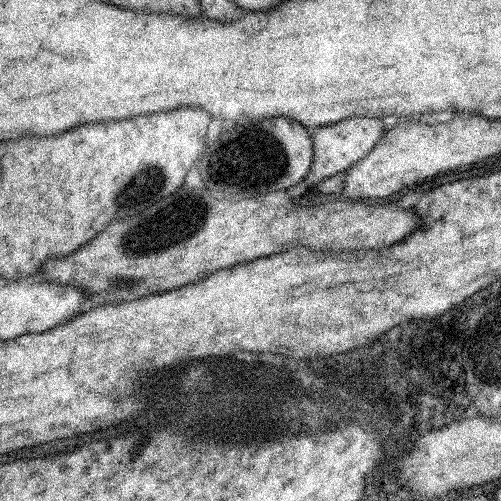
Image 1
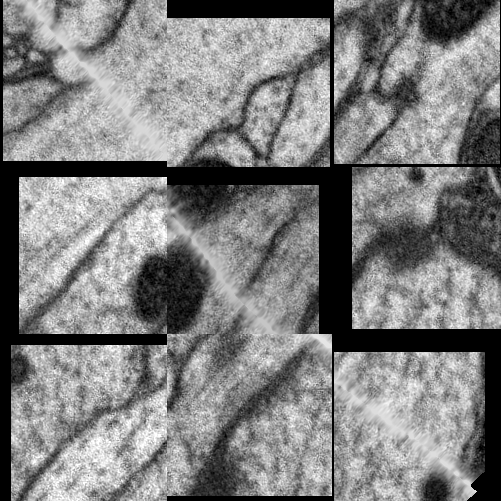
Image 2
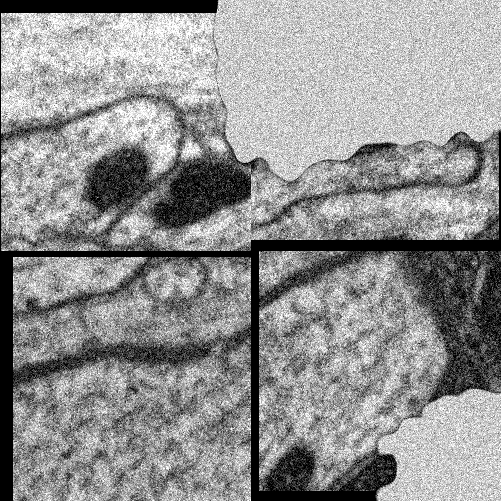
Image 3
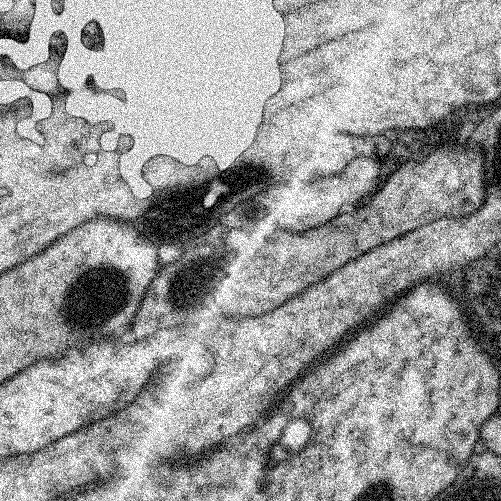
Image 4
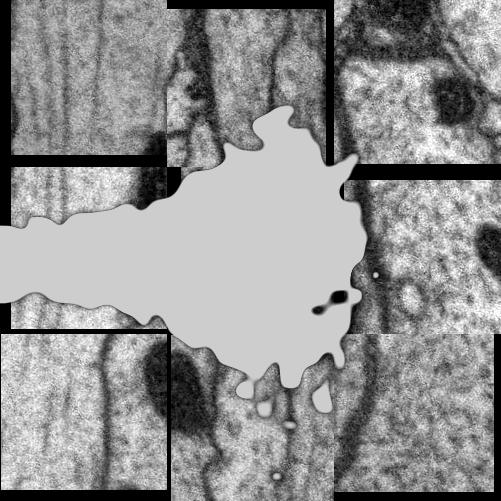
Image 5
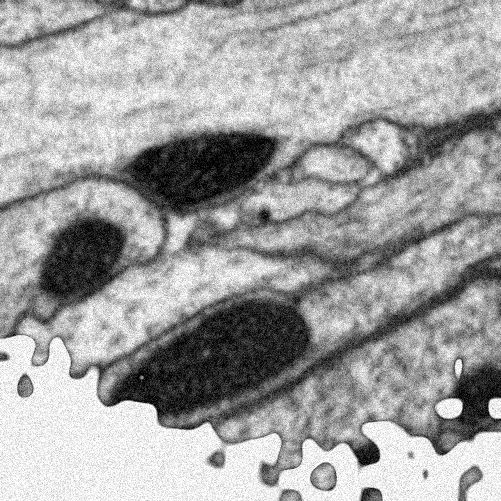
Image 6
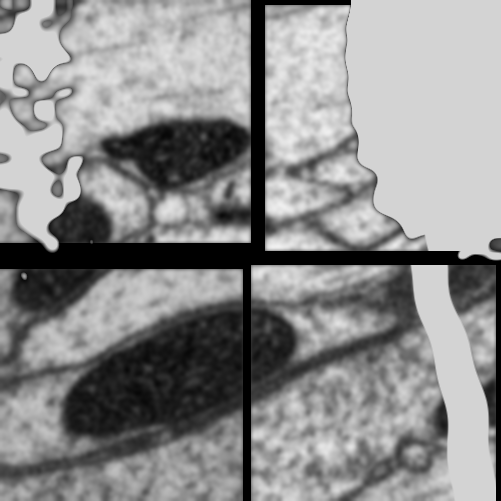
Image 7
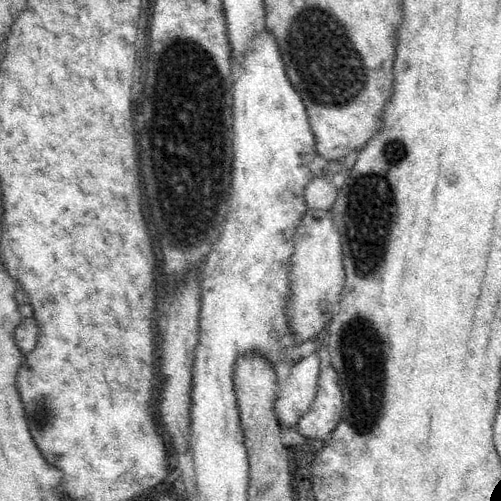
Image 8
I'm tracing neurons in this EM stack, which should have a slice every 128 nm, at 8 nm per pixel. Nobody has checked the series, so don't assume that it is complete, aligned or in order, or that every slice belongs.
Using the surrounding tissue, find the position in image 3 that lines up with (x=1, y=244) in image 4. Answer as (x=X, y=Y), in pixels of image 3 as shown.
(x=20, y=111)

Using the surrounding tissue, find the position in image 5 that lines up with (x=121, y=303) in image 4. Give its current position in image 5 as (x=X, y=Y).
(x=194, y=356)

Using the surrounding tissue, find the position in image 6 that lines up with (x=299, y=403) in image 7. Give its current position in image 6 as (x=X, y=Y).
(x=311, y=395)

